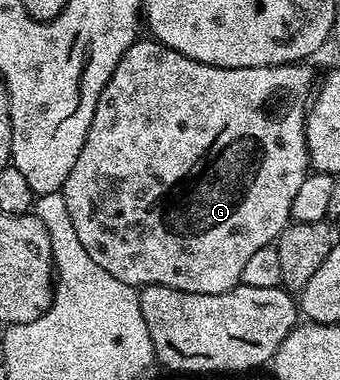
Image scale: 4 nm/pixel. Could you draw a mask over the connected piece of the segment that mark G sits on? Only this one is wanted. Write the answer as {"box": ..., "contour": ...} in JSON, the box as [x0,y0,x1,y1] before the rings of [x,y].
{"box":[63,38,315,294],"contour":[[[138,38],[127,54],[119,58],[115,74],[111,74],[107,86],[103,86],[99,94],[83,150],[79,150],[79,158],[75,158],[75,166],[71,166],[71,174],[67,174],[63,189],[67,214],[71,214],[71,226],[75,226],[79,242],[83,242],[83,250],[87,250],[91,259],[99,262],[107,274],[119,278],[124,284],[162,284],[192,294],[221,294],[241,284],[243,266],[247,266],[251,254],[273,244],[291,223],[291,201],[303,178],[307,178],[311,171],[309,147],[305,141],[305,118],[315,92],[315,80],[313,84],[313,72],[309,66],[298,62],[258,68],[220,68],[187,58],[152,38]]]}

